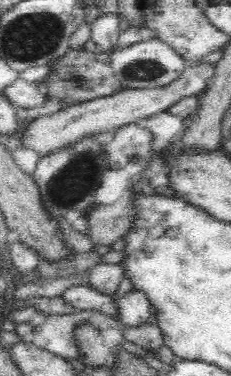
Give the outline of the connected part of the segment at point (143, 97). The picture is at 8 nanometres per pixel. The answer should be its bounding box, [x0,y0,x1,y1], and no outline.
[20,61,215,158]

